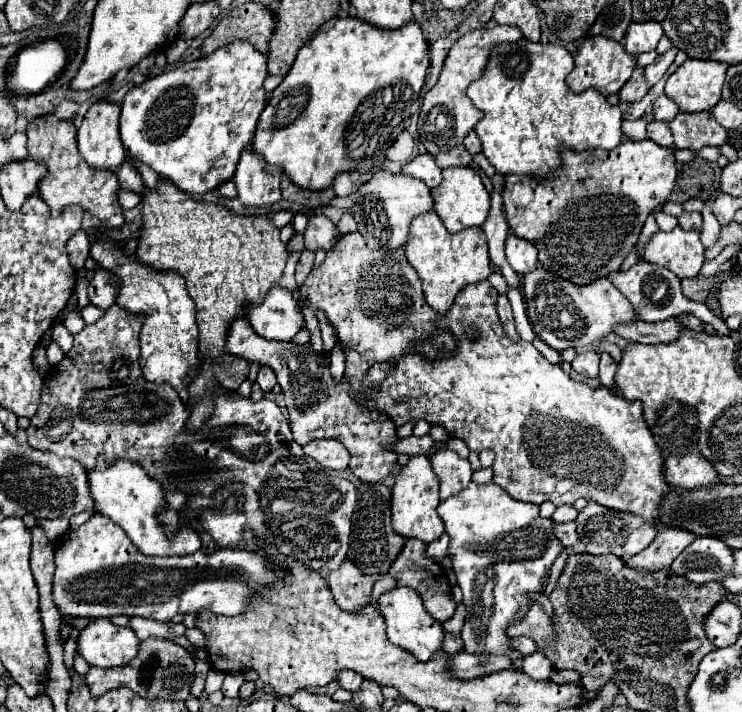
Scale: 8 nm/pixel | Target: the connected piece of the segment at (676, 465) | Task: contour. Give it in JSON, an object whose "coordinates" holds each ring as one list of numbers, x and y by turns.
{"coordinates":[[699,454,667,456,663,476,669,482,669,486,681,488,681,490,713,486,719,482,715,468,709,464,707,458]]}

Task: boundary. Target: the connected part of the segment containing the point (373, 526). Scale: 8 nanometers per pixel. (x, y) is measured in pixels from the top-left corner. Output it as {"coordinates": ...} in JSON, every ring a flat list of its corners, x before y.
{"coordinates":[[381,482,375,484,361,484,353,514,353,530,349,538,349,550,347,558,369,576,387,574,391,570,391,564,395,562,395,556,403,550,403,544,407,540,403,536,397,536,391,528,391,492]]}

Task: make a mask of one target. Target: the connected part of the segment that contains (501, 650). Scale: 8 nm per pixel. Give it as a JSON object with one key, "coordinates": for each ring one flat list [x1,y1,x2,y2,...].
{"coordinates":[[471,482,465,492,459,496,449,496,437,506,437,514,445,524,445,532,449,534,449,558,453,564,453,572,457,574,457,586,463,590,465,600,465,626,461,638,465,642,465,650,471,654,509,654,513,658,513,668,521,670,523,656,521,652,509,648,509,638,505,628,513,624,513,618,533,604,527,592,541,592,551,564,563,550,559,540,553,534,553,520,539,516,539,506,531,502,513,500,503,488,497,484,475,484]]}

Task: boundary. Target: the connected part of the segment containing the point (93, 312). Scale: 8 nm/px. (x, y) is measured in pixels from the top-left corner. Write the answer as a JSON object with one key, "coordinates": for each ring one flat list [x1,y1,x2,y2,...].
{"coordinates":[[91,304,87,308,77,308,77,312,83,316,85,324,95,324,95,320,103,318,103,310,99,310,99,308,91,306]]}

